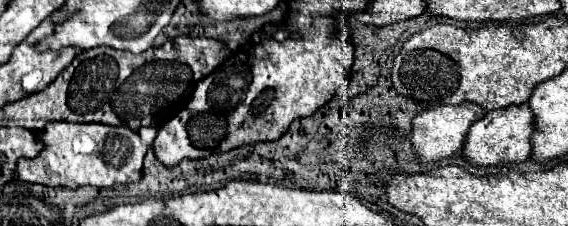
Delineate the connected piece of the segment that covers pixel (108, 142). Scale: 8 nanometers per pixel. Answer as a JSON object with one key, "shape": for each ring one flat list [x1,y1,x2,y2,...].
{"shape":[[55,122,47,124,37,138,45,144,45,150,33,160,21,158,17,164,17,178,29,184,43,184,51,188,111,188,113,184,137,182,143,176,143,158,149,150,137,132,105,124]]}

